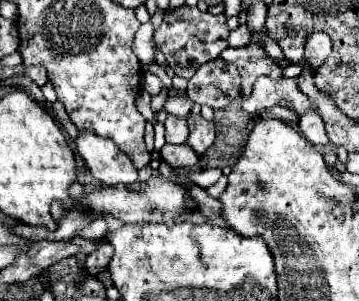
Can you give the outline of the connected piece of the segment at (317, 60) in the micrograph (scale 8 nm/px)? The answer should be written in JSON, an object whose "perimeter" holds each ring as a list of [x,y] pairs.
{"perimeter":[[[316,32],[316,34],[308,36],[305,44],[305,62],[306,66],[310,68],[310,74],[316,74],[320,64],[328,58],[330,50],[332,50],[332,44],[326,34]]]}

